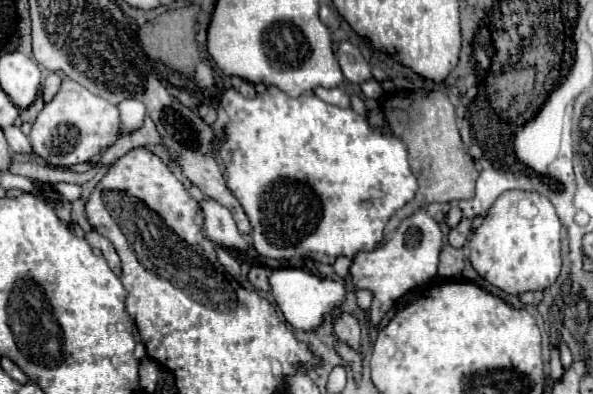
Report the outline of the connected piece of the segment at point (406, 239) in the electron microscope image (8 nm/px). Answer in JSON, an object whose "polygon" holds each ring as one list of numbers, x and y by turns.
{"polygon":[[425,210,415,212,413,216,405,218,397,232,379,248,373,252,361,252,353,258,351,266,351,282,353,286,367,288,373,292,373,304,369,308,369,322,371,328,377,328,381,318,387,314,387,310,411,288,421,286,437,276,437,264,439,264,439,252,443,246,443,234,439,230,439,224,425,214]]}

